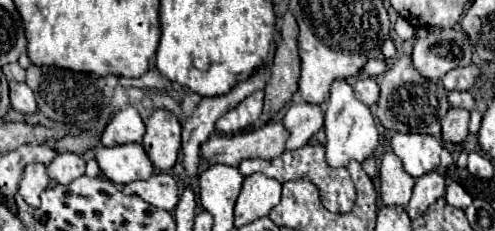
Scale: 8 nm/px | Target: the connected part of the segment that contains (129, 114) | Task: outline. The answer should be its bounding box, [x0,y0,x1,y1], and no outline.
[100,105,144,147]

